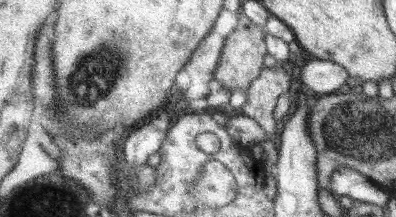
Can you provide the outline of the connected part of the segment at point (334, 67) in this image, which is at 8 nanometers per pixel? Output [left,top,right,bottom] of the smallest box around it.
[300,59,350,95]

